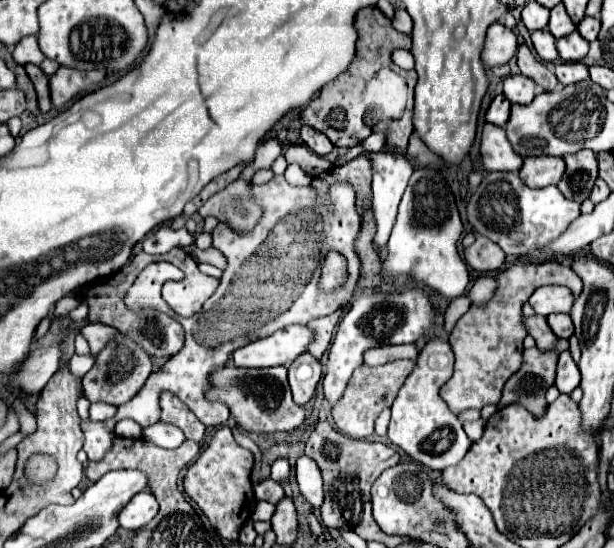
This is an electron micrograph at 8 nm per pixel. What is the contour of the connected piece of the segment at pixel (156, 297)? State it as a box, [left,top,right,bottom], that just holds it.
[128,261,172,315]

